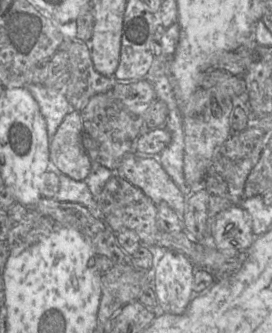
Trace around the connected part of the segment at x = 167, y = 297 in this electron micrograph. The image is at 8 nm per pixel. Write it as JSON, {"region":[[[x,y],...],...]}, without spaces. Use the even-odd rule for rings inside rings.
{"region":[[[165,249],[157,256],[152,287],[164,313],[181,315],[192,300],[197,268],[184,254]]]}

